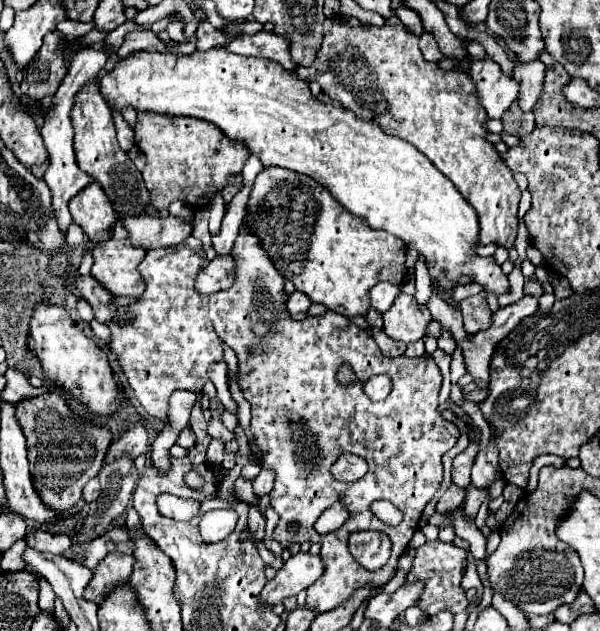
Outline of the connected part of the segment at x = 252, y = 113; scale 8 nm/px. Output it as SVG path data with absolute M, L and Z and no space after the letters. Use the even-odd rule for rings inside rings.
M211 47L209 51L195 51L191 55L135 51L125 59L119 59L115 69L97 81L101 95L113 111L121 113L125 107L133 107L135 111L203 119L215 123L231 141L241 141L265 167L279 165L309 175L327 187L329 193L349 209L349 213L365 219L371 229L383 229L401 237L409 249L415 249L425 257L431 281L441 293L453 297L461 277L471 277L473 283L483 287L483 293L497 297L511 291L509 279L495 259L475 253L479 247L477 211L465 201L465 197L461 197L461 193L457 193L457 187L421 155L421 151L403 139L385 135L375 123L359 121L353 111L337 105L323 93L313 97L305 81L293 77L293 73L285 71L275 61L235 55L223 47Z

